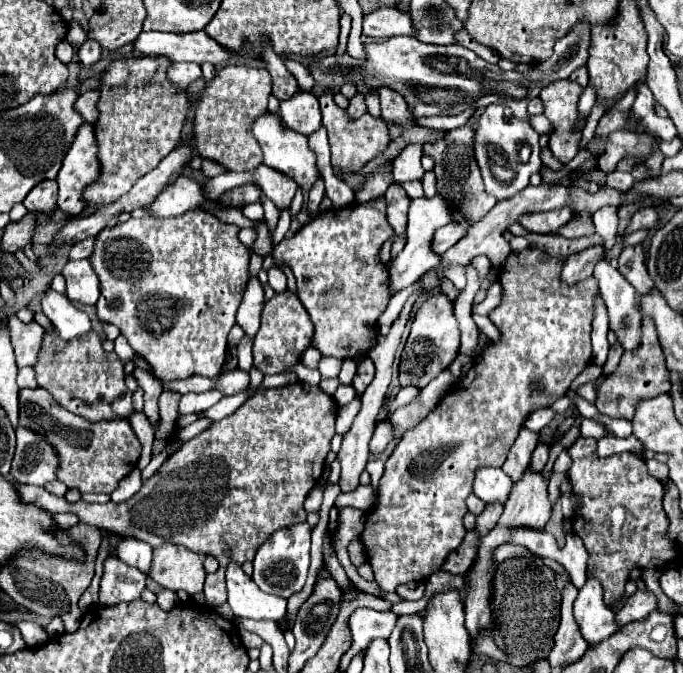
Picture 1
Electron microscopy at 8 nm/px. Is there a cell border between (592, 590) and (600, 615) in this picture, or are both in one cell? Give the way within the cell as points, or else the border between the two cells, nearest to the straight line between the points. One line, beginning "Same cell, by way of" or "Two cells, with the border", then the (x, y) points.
Same cell, by way of (596, 603)

